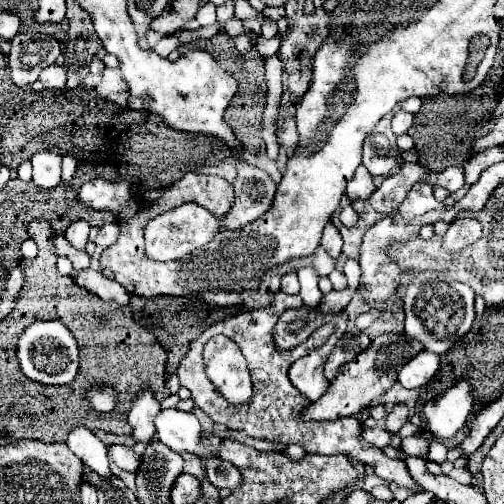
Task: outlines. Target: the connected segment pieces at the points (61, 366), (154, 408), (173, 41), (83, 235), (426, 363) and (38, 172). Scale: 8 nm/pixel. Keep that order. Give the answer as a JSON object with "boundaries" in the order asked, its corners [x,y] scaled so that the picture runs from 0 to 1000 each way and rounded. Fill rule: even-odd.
{"boundaries":[[[[69,635],[62,647],[46,655],[46,663],[34,675],[34,714],[42,726],[42,738],[77,758],[77,762],[101,762],[101,766],[125,766],[141,762],[153,730],[157,730],[157,687],[145,663],[125,647],[125,639],[113,635]]],[[[280,774],[268,794],[264,806],[256,813],[256,845],[264,849],[264,869],[272,869],[276,877],[296,877],[308,865],[308,845],[304,833],[312,825],[312,817],[319,813],[315,794],[304,786],[300,774]]],[[[339,67],[339,71],[327,71],[327,75],[319,75],[312,87],[308,87],[308,103],[315,103],[319,111],[335,111],[347,95],[355,91],[355,75],[347,71],[347,67]]],[[[145,440],[133,456],[129,456],[129,476],[153,492],[153,496],[169,496],[173,488],[173,472],[177,472],[177,444],[173,440]]],[[[843,694],[792,734],[788,758],[800,770],[835,770],[863,746],[867,734],[871,734],[871,706]]],[[[109,294],[81,298],[65,313],[65,361],[77,373],[105,377],[121,365],[121,310]]]]}

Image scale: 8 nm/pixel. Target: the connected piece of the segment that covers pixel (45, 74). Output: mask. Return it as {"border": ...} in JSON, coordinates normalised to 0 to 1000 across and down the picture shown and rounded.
{"border":[[[101,127],[93,131],[85,143],[81,143],[81,155],[89,177],[119,177],[129,175],[129,163],[133,163],[133,139],[125,131],[113,131],[113,127]]]}

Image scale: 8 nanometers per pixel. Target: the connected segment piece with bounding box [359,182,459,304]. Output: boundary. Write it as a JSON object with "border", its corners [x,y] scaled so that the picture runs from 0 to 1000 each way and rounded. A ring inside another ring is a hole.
{"border":[[[831,361],[823,365],[804,401],[800,401],[800,417],[792,417],[788,429],[768,429],[764,437],[748,440],[720,472],[720,484],[716,484],[716,575],[728,583],[728,591],[736,599],[748,599],[756,603],[760,595],[772,595],[780,591],[792,571],[804,563],[804,552],[796,544],[796,532],[772,512],[772,496],[776,488],[784,488],[788,480],[808,480],[812,472],[819,472],[839,444],[863,444],[867,437],[883,437],[883,440],[899,440],[903,429],[911,421],[911,409],[895,409],[887,413],[879,401],[871,401],[863,389],[859,389],[859,377],[847,361]]]}

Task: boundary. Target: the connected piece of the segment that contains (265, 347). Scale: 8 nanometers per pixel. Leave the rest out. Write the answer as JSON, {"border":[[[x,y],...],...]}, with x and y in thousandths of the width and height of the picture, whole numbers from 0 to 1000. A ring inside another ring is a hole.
{"border":[[[554,575],[554,579],[534,587],[534,599],[526,607],[518,607],[510,615],[466,623],[466,627],[442,635],[442,639],[431,639],[431,643],[415,647],[391,675],[379,679],[379,690],[375,690],[371,706],[355,722],[355,730],[351,730],[355,762],[379,778],[379,794],[387,798],[387,806],[399,810],[431,841],[446,841],[458,853],[474,853],[474,857],[486,857],[490,865],[518,869],[518,873],[554,873],[562,881],[601,881],[613,901],[685,901],[685,905],[692,905],[708,917],[736,921],[748,944],[756,944],[764,952],[780,952],[792,964],[827,972],[827,964],[823,964],[819,948],[812,944],[800,913],[768,909],[752,889],[736,889],[732,877],[720,877],[720,849],[716,849],[712,833],[677,829],[677,833],[665,833],[665,837],[601,837],[593,829],[593,821],[617,798],[593,774],[585,774],[585,766],[569,750],[569,734],[573,734],[577,718],[613,702],[617,694],[629,694],[665,655],[665,643],[649,639],[637,651],[629,651],[617,663],[617,671],[609,671],[589,690],[581,690],[573,698],[550,698],[546,687],[542,687],[542,667],[538,667],[542,647],[550,643],[550,631],[558,627],[562,615],[581,611],[581,607],[597,607],[597,603],[601,603],[597,587],[569,587]],[[431,663],[454,667],[482,694],[482,702],[494,718],[494,738],[498,738],[498,758],[502,758],[502,786],[498,786],[494,798],[480,802],[450,798],[425,764],[415,758],[415,746],[407,742],[403,687],[415,671],[423,671]]]}

